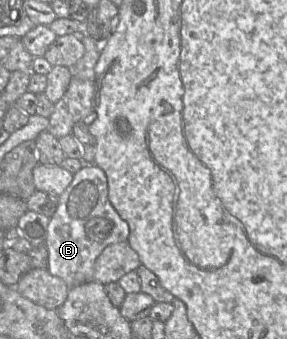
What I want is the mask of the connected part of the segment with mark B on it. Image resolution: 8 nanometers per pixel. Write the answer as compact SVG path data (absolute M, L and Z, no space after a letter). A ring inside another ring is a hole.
M85 163L74 174L72 182L59 196L59 204L50 218L46 237L48 270L61 278L69 288L90 282L95 261L108 245L128 241L129 225L118 214L108 198L105 172L94 163Z

